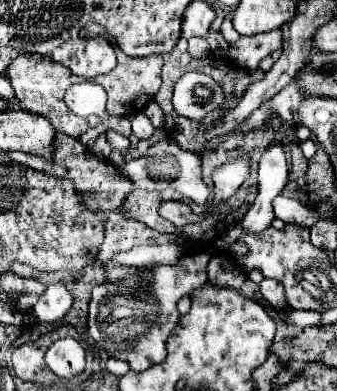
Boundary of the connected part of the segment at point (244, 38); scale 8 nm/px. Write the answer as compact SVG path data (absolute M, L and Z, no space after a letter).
M274 29L270 33L256 33L256 35L240 35L240 39L230 47L230 61L238 67L246 67L254 71L258 63L268 57L274 49L280 49L282 33Z

